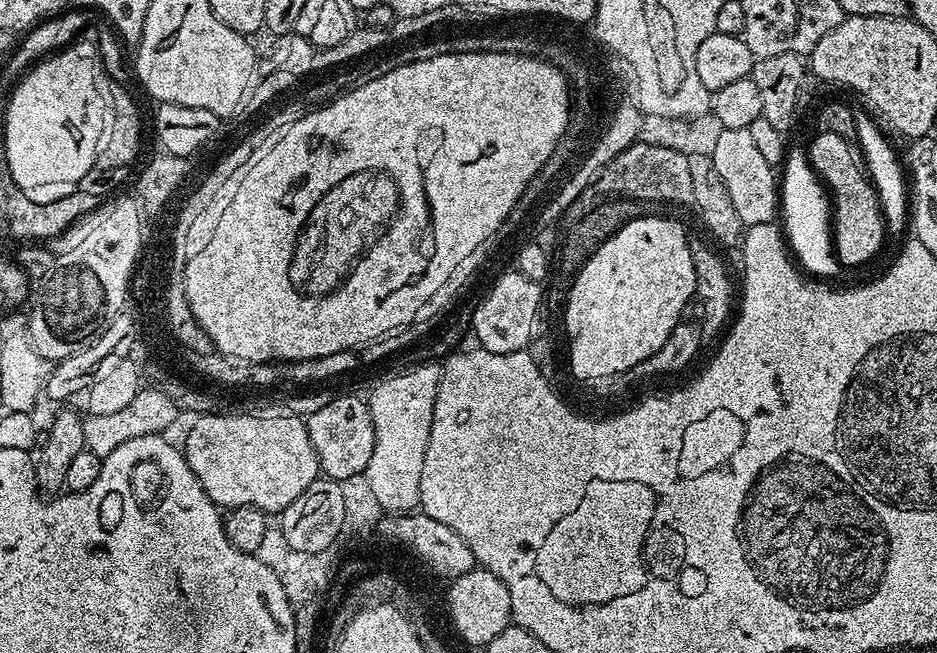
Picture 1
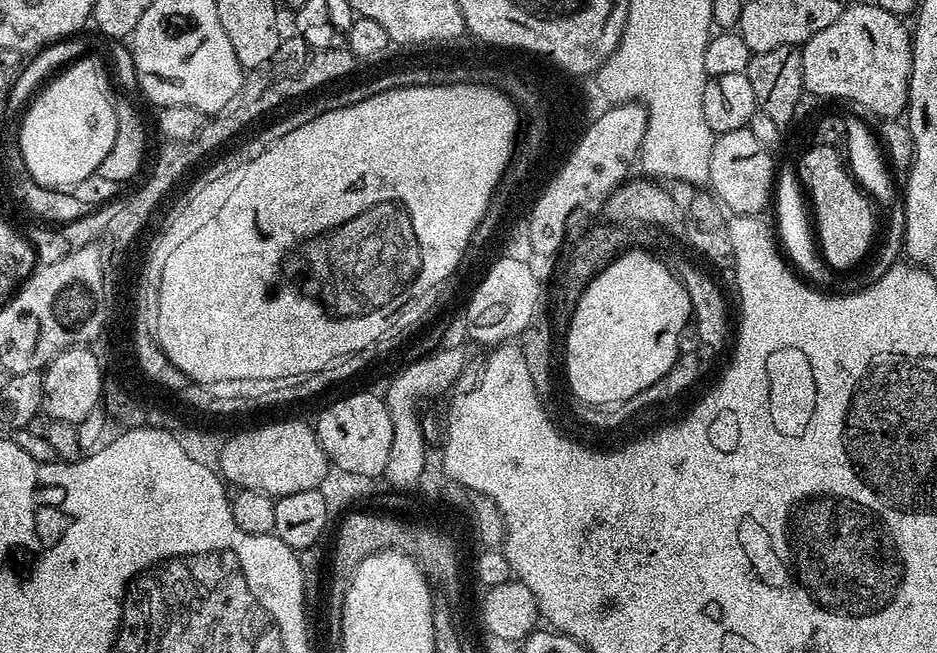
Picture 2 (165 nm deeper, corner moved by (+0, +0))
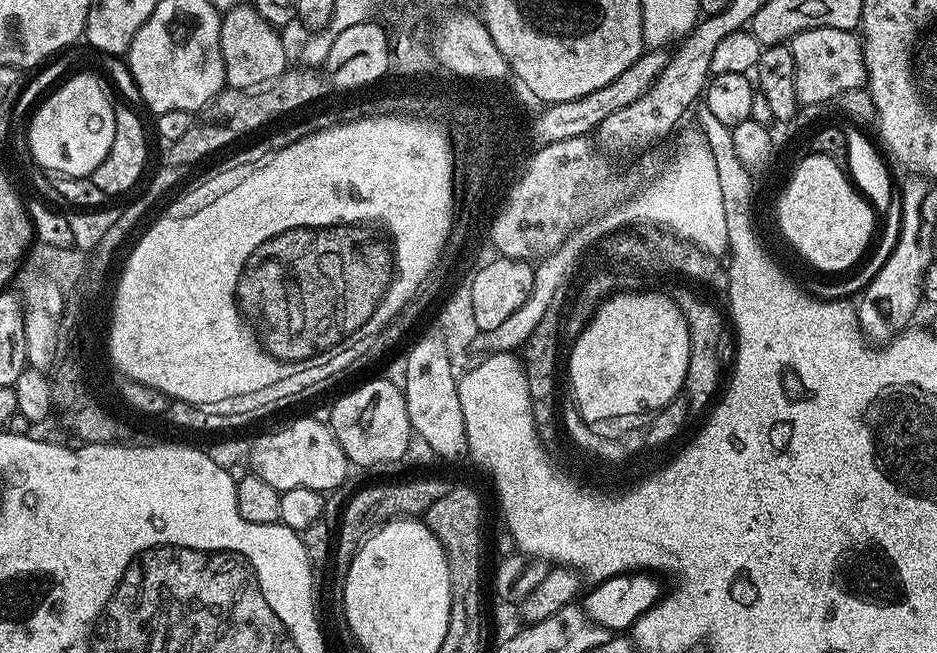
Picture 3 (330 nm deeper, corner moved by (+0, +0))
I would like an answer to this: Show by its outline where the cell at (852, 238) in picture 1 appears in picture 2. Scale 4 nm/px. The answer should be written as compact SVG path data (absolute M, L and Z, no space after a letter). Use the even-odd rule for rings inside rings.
M813 143L811 147L800 156L798 175L814 217L814 235L819 250L831 269L852 268L867 254L872 235L876 232L873 201L856 183L841 152L818 143Z

